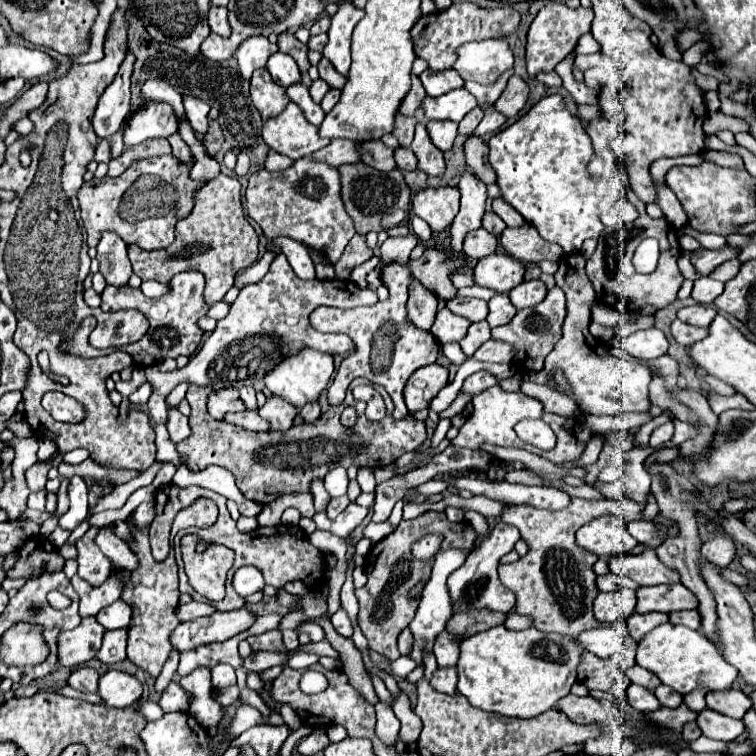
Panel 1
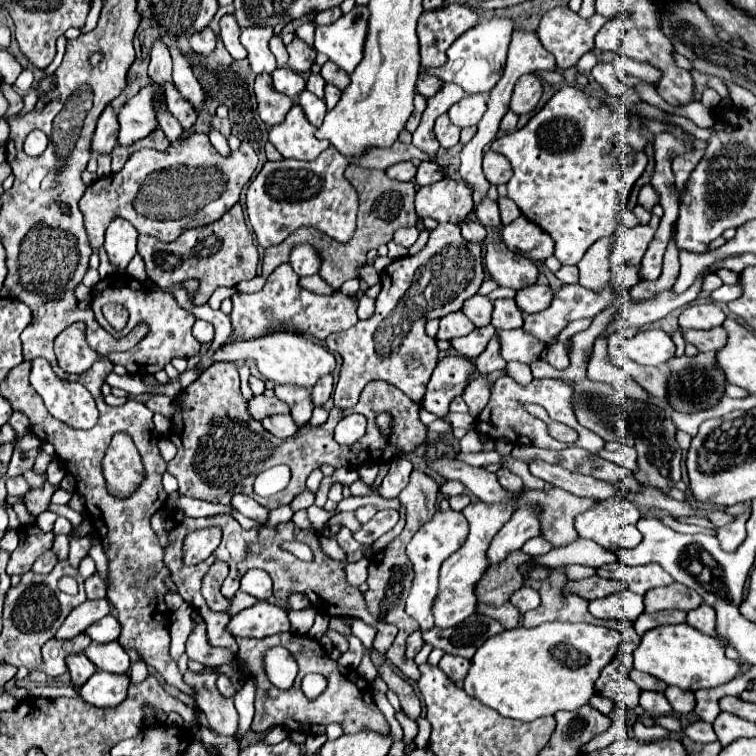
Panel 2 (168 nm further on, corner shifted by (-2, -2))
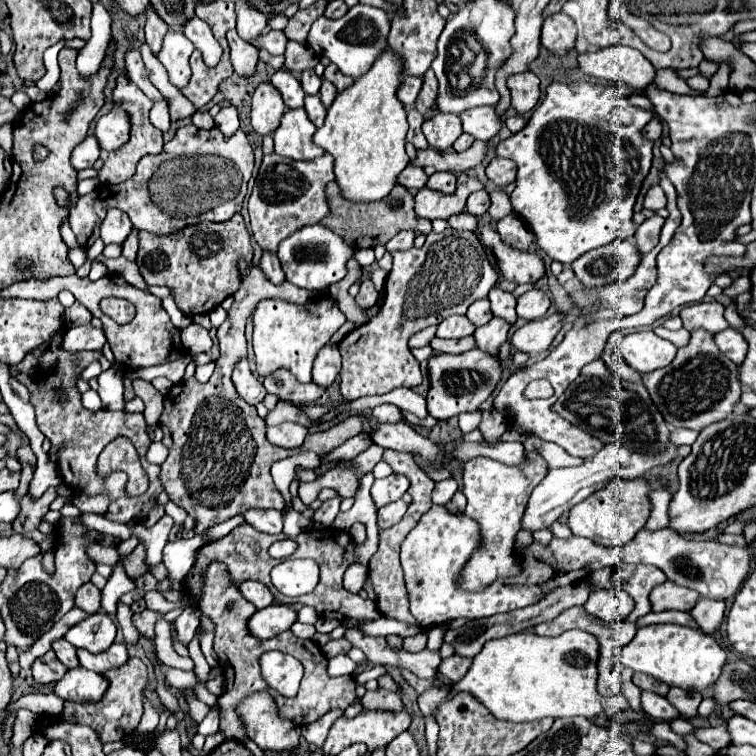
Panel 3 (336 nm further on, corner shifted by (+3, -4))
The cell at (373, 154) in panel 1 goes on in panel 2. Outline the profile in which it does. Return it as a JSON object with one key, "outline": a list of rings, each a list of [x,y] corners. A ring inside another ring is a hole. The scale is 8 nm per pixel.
{"outline":[[[400,161],[386,169],[386,175],[390,179],[398,179],[398,181],[412,181],[414,173],[416,173],[416,167],[410,161]]]}

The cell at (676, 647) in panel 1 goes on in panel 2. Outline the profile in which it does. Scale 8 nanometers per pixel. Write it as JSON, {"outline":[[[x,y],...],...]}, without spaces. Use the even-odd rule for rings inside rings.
{"outline":[[[664,625],[648,631],[642,637],[642,643],[634,651],[634,669],[644,671],[662,679],[666,685],[676,685],[680,689],[696,691],[704,687],[716,687],[722,683],[732,681],[742,673],[742,665],[732,661],[720,649],[720,643],[710,637],[702,635],[700,631],[692,629],[690,625]]]}

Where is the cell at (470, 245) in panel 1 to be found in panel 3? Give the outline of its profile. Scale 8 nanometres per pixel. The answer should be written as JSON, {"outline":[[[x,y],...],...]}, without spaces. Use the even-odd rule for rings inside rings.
{"outline":[[[459,213],[459,215],[453,215],[449,219],[449,225],[457,231],[475,231],[477,229],[477,217],[469,215],[469,213]]]}

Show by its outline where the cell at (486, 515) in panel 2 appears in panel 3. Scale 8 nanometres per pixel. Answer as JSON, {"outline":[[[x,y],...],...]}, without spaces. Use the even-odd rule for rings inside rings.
{"outline":[[[525,451],[525,459],[519,465],[505,465],[487,457],[475,457],[463,465],[463,493],[467,497],[465,513],[481,525],[483,547],[469,559],[467,567],[459,575],[459,583],[469,591],[479,591],[493,583],[499,575],[513,575],[519,565],[513,559],[515,535],[521,529],[521,519],[535,485],[539,485],[549,471],[547,461],[539,451]]]}

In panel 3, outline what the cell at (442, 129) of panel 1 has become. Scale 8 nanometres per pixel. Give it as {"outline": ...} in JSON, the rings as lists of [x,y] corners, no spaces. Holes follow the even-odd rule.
{"outline":[[[435,113],[423,123],[423,133],[425,133],[427,143],[433,149],[445,151],[463,133],[461,119],[459,115],[451,115],[451,113]]]}

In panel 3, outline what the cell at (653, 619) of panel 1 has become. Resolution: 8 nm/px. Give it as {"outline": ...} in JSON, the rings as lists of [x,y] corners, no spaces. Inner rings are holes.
{"outline":[[[651,611],[637,621],[637,627],[645,627],[645,625],[653,625],[653,623],[677,623],[677,625],[685,625],[685,627],[693,627],[693,629],[697,627],[695,619],[687,611],[661,611],[661,613]]]}

